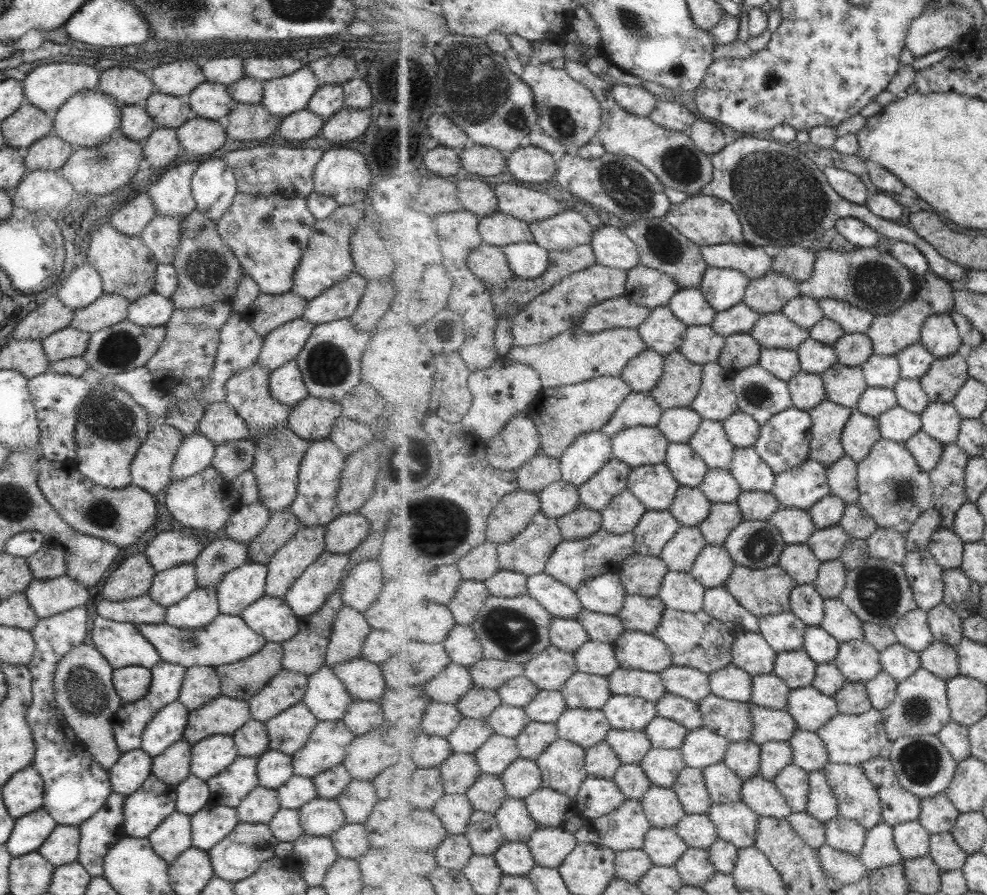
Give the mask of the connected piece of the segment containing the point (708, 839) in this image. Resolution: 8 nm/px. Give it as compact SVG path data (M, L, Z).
M686 814L675 829L693 848L708 850L720 838L716 824L708 814Z

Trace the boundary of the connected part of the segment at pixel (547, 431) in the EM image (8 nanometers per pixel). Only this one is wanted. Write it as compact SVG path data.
M600 376L579 384L544 388L527 409L527 414L540 430L541 451L555 459L561 459L575 443L579 435L602 431L613 418L621 403L632 394L632 385L621 376Z

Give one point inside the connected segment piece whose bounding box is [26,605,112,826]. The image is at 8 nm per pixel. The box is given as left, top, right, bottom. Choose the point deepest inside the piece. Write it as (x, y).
(74, 786)

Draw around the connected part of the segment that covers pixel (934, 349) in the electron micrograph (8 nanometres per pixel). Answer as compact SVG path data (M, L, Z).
M935 314L925 322L920 340L936 358L964 350L962 338L952 314Z

